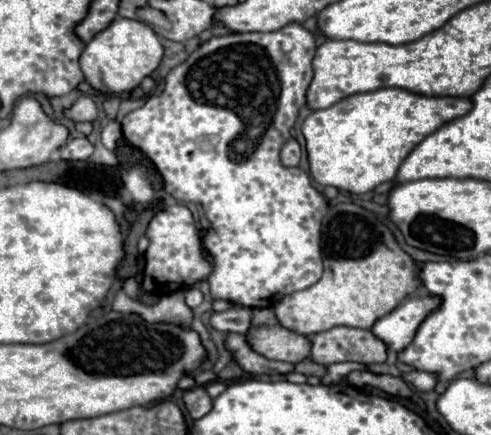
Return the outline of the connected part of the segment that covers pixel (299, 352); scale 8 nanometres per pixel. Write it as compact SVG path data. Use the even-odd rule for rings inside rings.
M255 308L249 332L251 346L269 360L303 362L311 356L311 340L303 334L283 328L273 308Z

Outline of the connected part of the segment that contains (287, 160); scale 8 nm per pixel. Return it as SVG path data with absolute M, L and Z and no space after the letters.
M291 138L281 150L281 162L285 166L299 166L299 160L301 160L301 146L295 138Z

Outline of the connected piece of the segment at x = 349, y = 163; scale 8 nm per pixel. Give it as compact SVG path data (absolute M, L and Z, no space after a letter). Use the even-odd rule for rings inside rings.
M379 88L375 92L361 92L361 94L347 96L325 110L311 112L309 118L303 122L301 130L307 140L311 176L321 186L335 186L351 194L369 192L383 182L395 180L401 160L405 160L405 156L409 156L409 152L421 140L425 140L429 132L435 132L437 128L441 128L441 124L447 124L449 120L455 120L457 116L465 116L469 108L473 108L471 98L423 96L423 94L403 90L403 88Z

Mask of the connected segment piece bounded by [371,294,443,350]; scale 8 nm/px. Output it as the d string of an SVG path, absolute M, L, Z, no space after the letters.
M417 294L411 296L409 300L401 302L393 312L383 316L381 320L375 322L371 328L389 344L389 350L403 350L413 342L413 336L417 334L417 328L429 316L433 310L441 306L443 298L441 296L431 296L431 294Z

